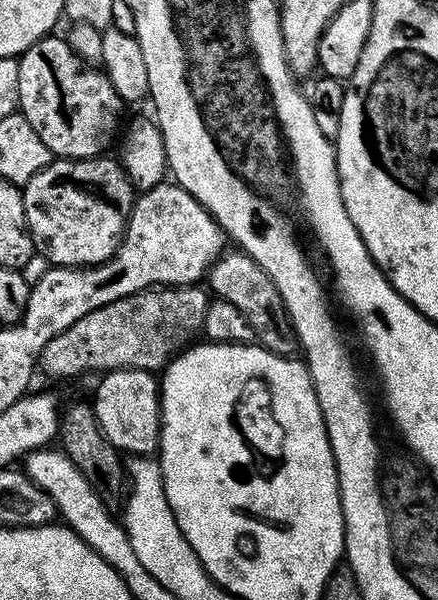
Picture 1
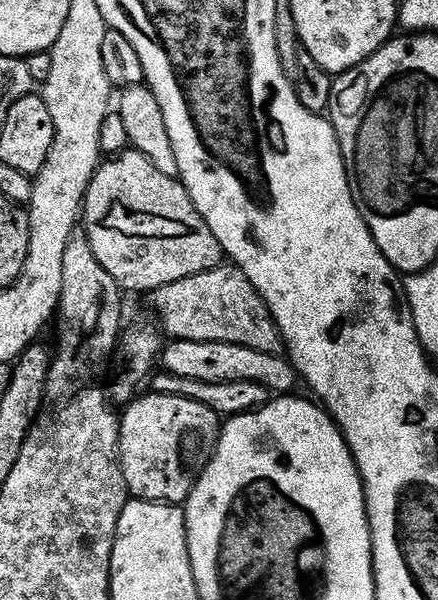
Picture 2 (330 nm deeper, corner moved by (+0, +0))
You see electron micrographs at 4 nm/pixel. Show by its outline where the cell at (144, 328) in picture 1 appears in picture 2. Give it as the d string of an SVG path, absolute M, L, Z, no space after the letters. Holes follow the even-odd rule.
M231 262L215 264L210 270L166 282L147 293L160 319L158 328L165 337L173 340L198 342L238 342L250 350L276 352L281 347L280 332L266 302L254 290L250 278Z

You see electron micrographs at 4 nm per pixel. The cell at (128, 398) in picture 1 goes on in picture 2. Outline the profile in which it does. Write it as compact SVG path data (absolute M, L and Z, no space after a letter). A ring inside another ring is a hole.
M145 391L136 397L129 404L123 405L122 411L119 413L120 418L120 469L122 470L122 478L126 482L129 493L137 500L153 500L159 504L178 504L183 505L188 499L190 490L196 484L200 472L208 465L208 459L212 456L212 452L216 449L216 439L220 436L221 417L210 406L206 406L197 400L191 400L185 396L178 396L170 392L153 392Z

